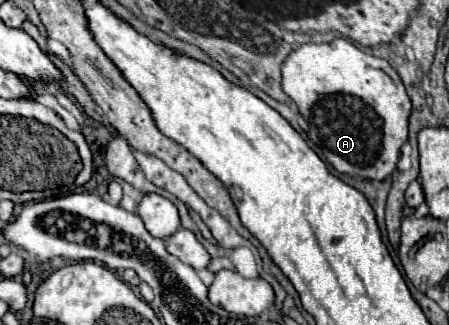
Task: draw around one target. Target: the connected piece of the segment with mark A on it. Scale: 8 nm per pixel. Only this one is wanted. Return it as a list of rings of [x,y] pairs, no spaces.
[[[337,37],[329,43],[305,43],[297,49],[293,49],[287,59],[283,61],[281,65],[281,73],[283,73],[283,91],[295,101],[299,113],[305,117],[305,121],[309,123],[309,139],[323,151],[323,155],[327,157],[327,161],[341,173],[347,173],[347,175],[359,175],[361,179],[377,179],[377,181],[383,181],[385,177],[389,177],[395,169],[397,169],[397,159],[399,159],[399,149],[401,145],[407,141],[407,123],[409,123],[409,111],[411,111],[411,101],[407,97],[407,91],[401,83],[401,77],[397,75],[397,71],[385,61],[385,59],[379,59],[375,55],[369,55],[369,53],[363,53],[361,49],[357,49],[351,41],[343,39],[343,37]]]

